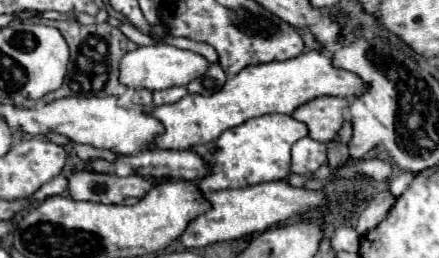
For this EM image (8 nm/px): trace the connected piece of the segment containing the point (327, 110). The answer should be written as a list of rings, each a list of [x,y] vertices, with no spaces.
[[[320,96],[310,100],[308,104],[296,108],[292,114],[296,120],[302,120],[308,124],[310,138],[328,144],[336,138],[338,130],[344,124],[344,108],[348,108],[346,98],[336,96]]]

